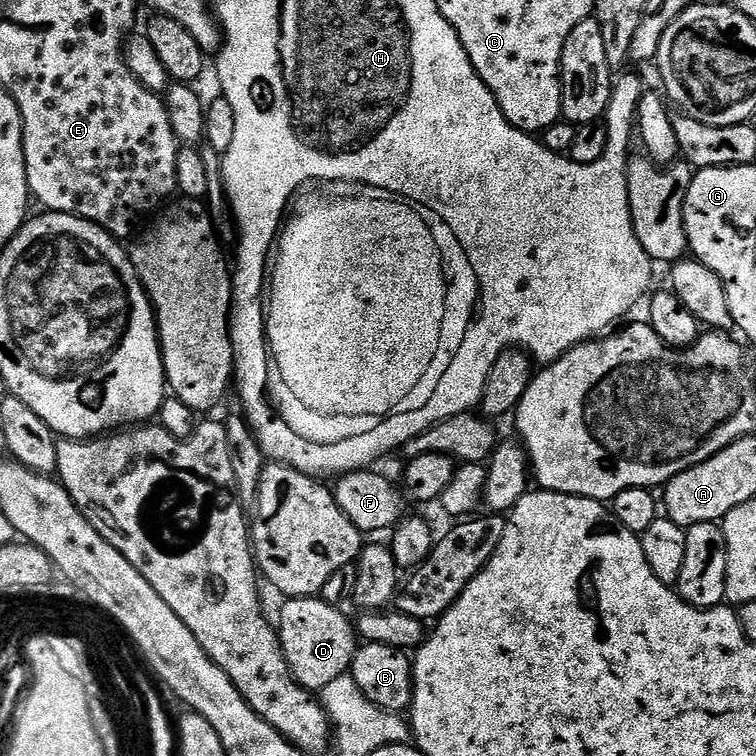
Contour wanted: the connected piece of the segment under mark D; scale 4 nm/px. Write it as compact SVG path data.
M288 598L283 603L278 635L288 665L292 668L292 677L309 690L330 686L334 678L345 675L351 669L358 647L353 621L348 621L337 605L327 604L319 598Z

